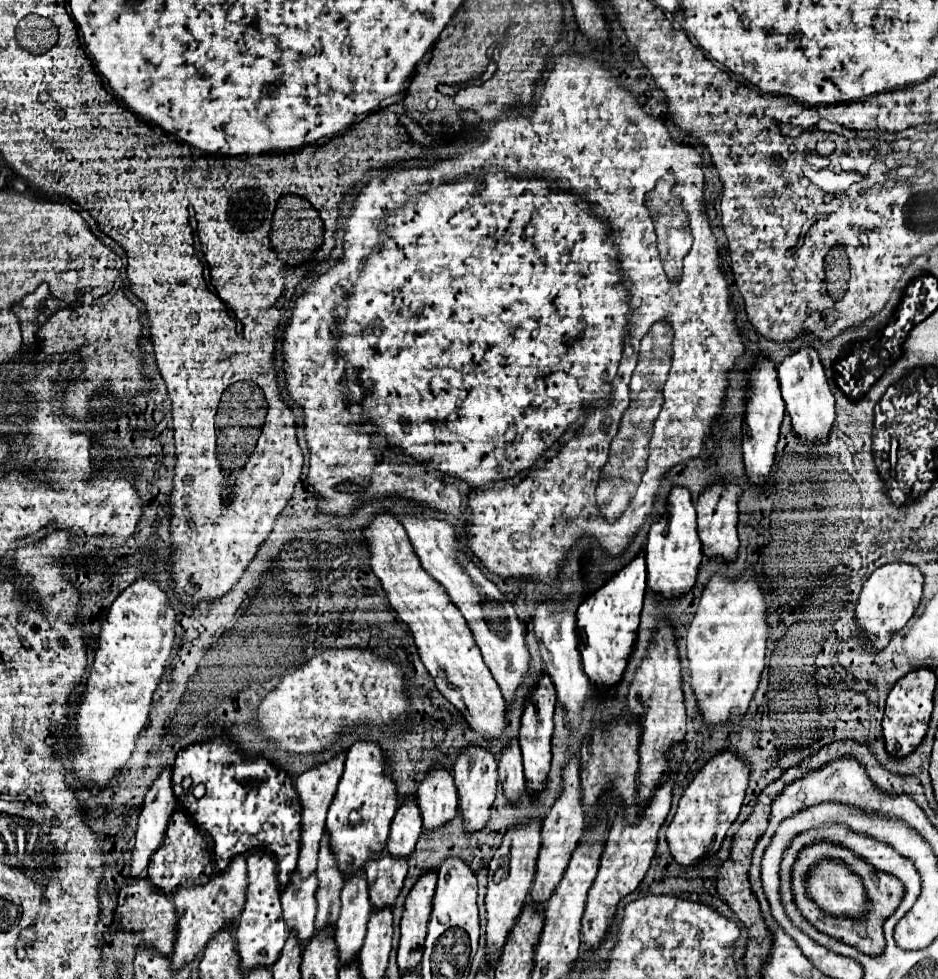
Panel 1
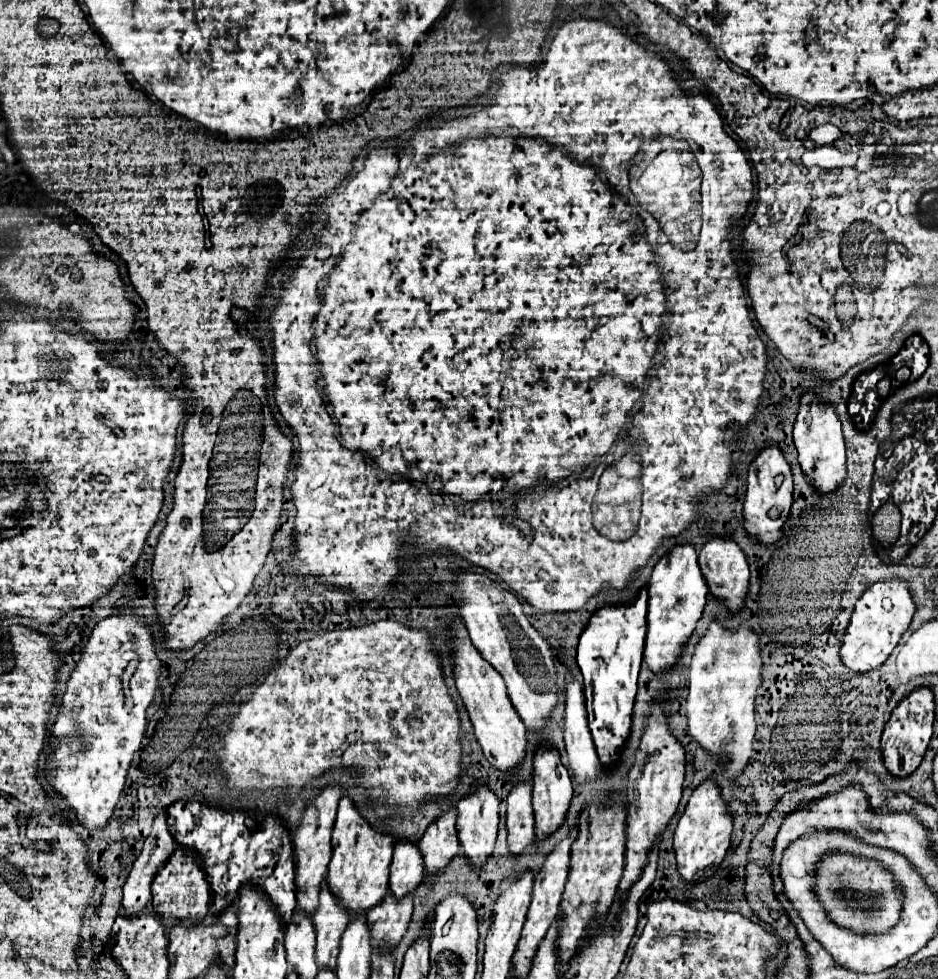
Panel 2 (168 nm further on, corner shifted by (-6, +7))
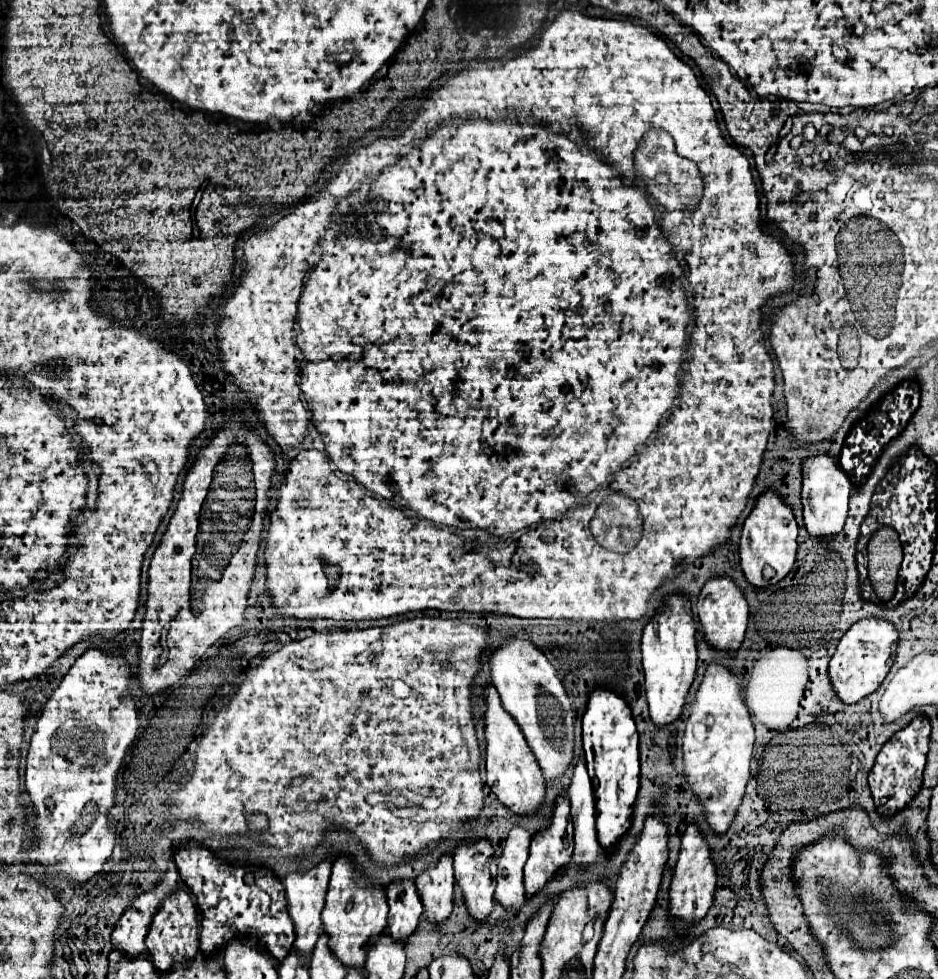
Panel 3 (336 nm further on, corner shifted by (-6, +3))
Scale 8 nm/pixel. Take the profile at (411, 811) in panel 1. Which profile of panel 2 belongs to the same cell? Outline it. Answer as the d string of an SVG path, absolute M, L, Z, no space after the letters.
M401 839L395 843L389 891L399 901L405 895L413 893L423 883L423 859L417 849L417 843Z

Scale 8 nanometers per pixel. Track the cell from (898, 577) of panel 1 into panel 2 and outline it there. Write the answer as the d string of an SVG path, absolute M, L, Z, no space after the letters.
M901 579L881 581L869 587L863 593L863 597L857 601L857 607L851 615L839 651L843 665L849 667L853 673L869 673L879 665L883 665L897 647L901 635L907 631L911 617L915 613L915 603L911 599L907 585L909 583Z

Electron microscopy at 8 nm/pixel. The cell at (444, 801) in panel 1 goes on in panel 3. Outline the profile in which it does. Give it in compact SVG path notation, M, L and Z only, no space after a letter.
M445 853L437 859L437 863L425 871L421 871L415 879L417 893L425 907L423 917L435 925L451 915L453 909L453 855Z

